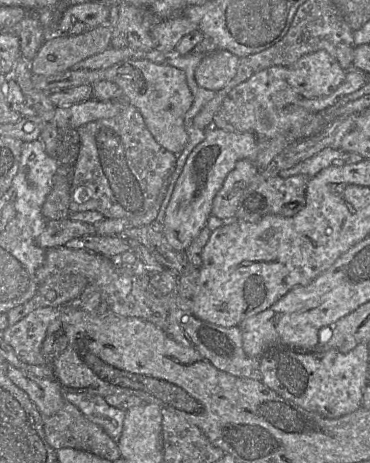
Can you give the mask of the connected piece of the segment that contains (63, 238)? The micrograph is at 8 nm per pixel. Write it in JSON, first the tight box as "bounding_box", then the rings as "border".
{"bounding_box":[36,219,95,251],"border":[[[71,219],[47,221],[43,232],[36,239],[36,244],[47,251],[64,247],[67,243],[75,243],[81,237],[92,234],[95,234],[93,224]]]}

